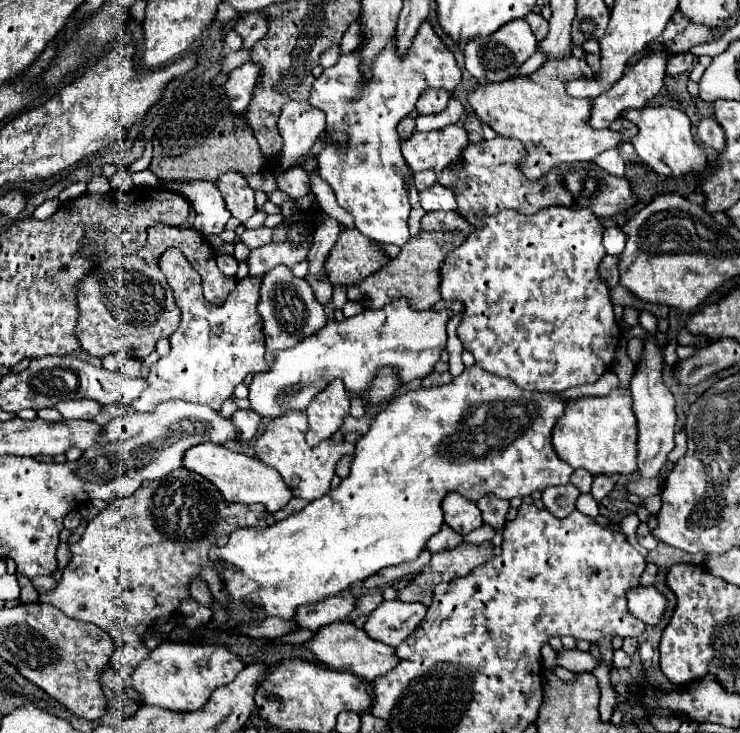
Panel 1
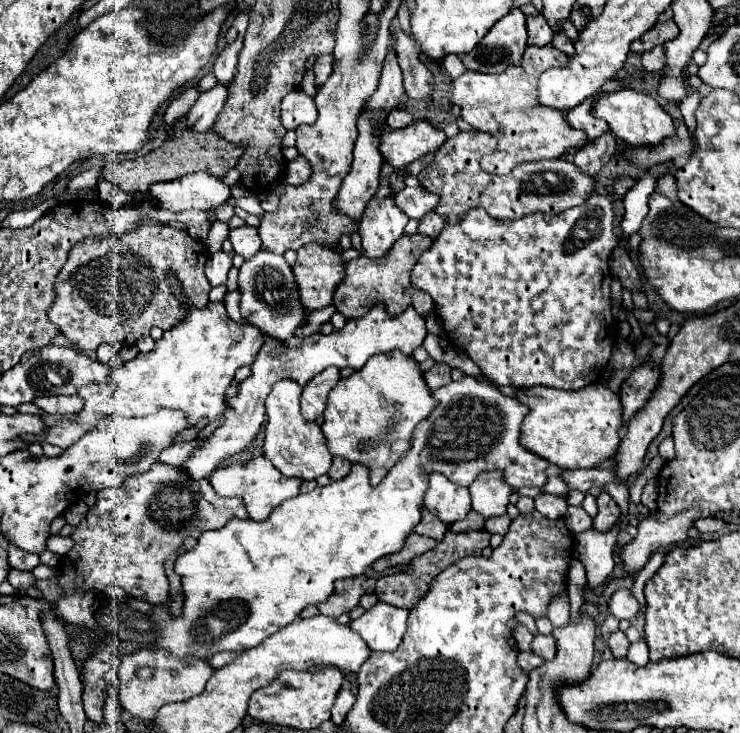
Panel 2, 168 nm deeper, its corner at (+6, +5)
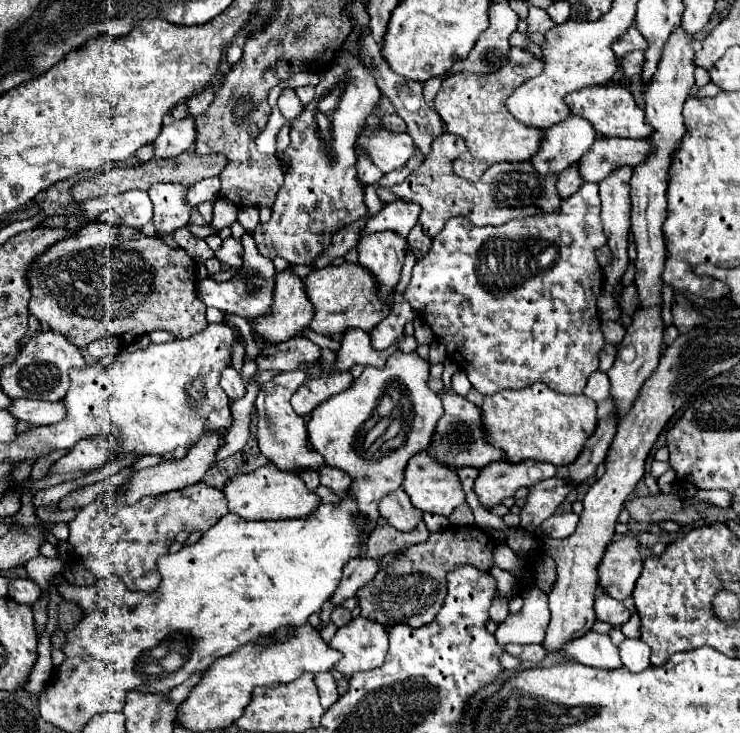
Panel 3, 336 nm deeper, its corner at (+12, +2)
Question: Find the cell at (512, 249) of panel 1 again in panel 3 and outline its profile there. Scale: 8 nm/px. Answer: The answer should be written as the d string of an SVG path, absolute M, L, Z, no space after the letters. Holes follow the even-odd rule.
M584 183L580 187L580 191L576 191L574 195L570 195L568 199L564 199L560 203L560 211L558 213L544 213L544 215L534 215L528 219L520 219L520 221L508 221L500 227L476 227L472 223L468 223L468 219L464 217L452 217L446 221L444 229L432 239L432 247L428 251L428 255L424 255L424 259L416 261L414 269L412 269L412 279L404 291L404 299L412 305L412 309L432 327L436 339L446 347L448 357L462 369L466 371L472 387L476 391L480 391L482 395L494 395L502 389L524 389L536 381L546 383L550 389L564 393L564 395L576 395L582 393L586 387L588 377L598 369L600 363L600 351L604 347L604 335L600 331L600 319L598 319L598 309L596 309L596 297L602 291L602 283L604 283L604 275L602 275L602 267L596 261L596 249L600 249L602 245L606 245L606 235L602 231L602 223L600 223L600 197L598 197L598 185L594 183ZM554 245L556 247L556 257L548 267L540 267L538 263L538 255L544 251L544 247Z

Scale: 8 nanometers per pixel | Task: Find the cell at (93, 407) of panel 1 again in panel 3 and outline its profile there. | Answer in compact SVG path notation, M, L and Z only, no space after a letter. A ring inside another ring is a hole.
M14 399L10 413L16 415L16 419L32 425L52 425L64 419L66 407L62 401L48 403L48 401L32 401L32 399Z

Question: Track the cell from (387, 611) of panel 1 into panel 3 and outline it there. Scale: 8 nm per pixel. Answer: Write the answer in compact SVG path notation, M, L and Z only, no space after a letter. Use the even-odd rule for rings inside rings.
M356 617L336 631L330 647L344 655L336 663L336 671L340 673L352 675L376 669L388 655L388 627L366 617Z

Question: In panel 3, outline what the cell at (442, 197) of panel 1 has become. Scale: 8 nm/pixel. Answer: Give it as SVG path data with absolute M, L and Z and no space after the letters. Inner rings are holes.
M400 199L386 203L380 213L376 213L372 219L366 221L362 235L370 235L376 231L394 231L402 237L406 237L410 233L410 229L418 223L418 215L420 215L420 207L416 207L416 203L404 203Z

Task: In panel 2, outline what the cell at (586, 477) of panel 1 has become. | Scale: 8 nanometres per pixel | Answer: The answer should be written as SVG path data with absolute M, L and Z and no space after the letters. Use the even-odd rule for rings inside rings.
M552 476L548 480L548 484L542 486L542 492L548 492L548 494L556 494L556 496L566 496L566 486L562 484L562 480L558 480L558 476Z

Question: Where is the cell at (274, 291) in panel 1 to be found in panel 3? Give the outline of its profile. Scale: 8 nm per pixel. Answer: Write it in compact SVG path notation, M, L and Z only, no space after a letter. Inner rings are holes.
M246 231L240 239L242 247L244 247L244 265L236 271L236 275L228 281L216 283L212 277L202 279L196 283L196 291L200 295L200 299L208 305L208 307L216 307L224 313L232 313L232 315L240 315L248 321L254 321L262 315L268 315L268 311L272 309L272 295L274 295L274 287L276 287L276 269L272 259L264 257L258 253L256 241L252 237L250 231Z

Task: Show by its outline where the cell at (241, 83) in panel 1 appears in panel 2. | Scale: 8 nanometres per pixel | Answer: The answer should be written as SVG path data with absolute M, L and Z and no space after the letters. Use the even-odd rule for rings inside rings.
M222 84L214 86L212 90L198 96L194 106L186 114L186 128L194 132L208 132L212 130L212 124L222 110L222 104L226 100L228 88L222 88Z

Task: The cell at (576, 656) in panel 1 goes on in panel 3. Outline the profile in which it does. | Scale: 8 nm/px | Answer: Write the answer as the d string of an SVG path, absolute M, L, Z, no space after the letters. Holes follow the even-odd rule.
M510 645L506 651L514 657L518 657L524 665L540 665L546 657L546 651L542 645Z

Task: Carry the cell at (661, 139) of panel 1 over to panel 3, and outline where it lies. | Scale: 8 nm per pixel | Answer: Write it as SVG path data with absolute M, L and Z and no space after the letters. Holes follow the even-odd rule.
M602 85L602 87L586 87L576 93L566 95L566 103L572 113L588 119L596 131L604 137L626 137L626 139L646 139L652 135L652 125L644 119L644 109L638 107L634 95L620 85Z

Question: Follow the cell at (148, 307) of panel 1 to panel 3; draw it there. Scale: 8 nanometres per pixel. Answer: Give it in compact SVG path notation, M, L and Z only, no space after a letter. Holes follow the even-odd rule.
M86 223L76 235L68 237L68 239L62 239L60 243L54 243L42 257L36 259L36 263L32 263L30 267L30 273L28 273L28 281L32 285L32 297L30 297L30 313L40 321L40 323L46 323L52 331L58 331L62 333L68 341L72 341L74 345L82 345L86 347L88 343L96 341L96 339L110 339L118 345L124 345L124 343L132 343L138 335L142 333L150 333L154 329L162 329L162 331L170 331L174 337L190 337L198 331L204 331L204 327L208 327L208 321L204 317L206 313L206 307L204 303L200 303L200 297L196 295L196 263L194 259L180 247L170 247L166 245L166 241L158 235L144 235L140 229L134 229L134 227L126 227L126 225L106 225L106 223Z

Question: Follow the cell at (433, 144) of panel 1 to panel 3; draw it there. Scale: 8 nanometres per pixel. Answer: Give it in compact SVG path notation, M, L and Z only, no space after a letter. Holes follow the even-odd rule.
M366 129L360 133L358 143L382 173L400 169L416 153L416 145L408 133L388 133L386 129Z

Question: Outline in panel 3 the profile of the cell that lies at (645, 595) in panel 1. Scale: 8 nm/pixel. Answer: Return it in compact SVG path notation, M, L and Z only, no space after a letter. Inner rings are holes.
M602 593L594 601L594 611L600 621L606 621L610 625L624 625L630 619L630 611L624 607L622 601L612 599L610 595Z

